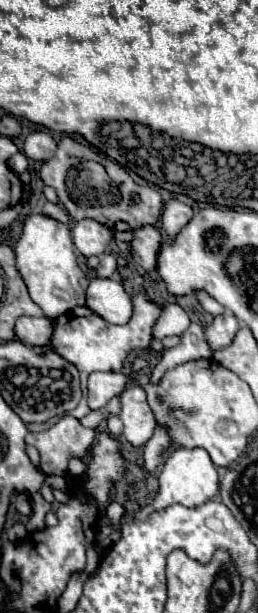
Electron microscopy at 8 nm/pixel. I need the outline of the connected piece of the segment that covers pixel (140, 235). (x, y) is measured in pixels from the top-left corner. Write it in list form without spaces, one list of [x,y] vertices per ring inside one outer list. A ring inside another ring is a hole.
[[[142,225],[142,227],[132,231],[132,241],[130,241],[132,257],[146,271],[156,269],[156,257],[158,257],[160,241],[162,241],[160,231],[152,225]]]

